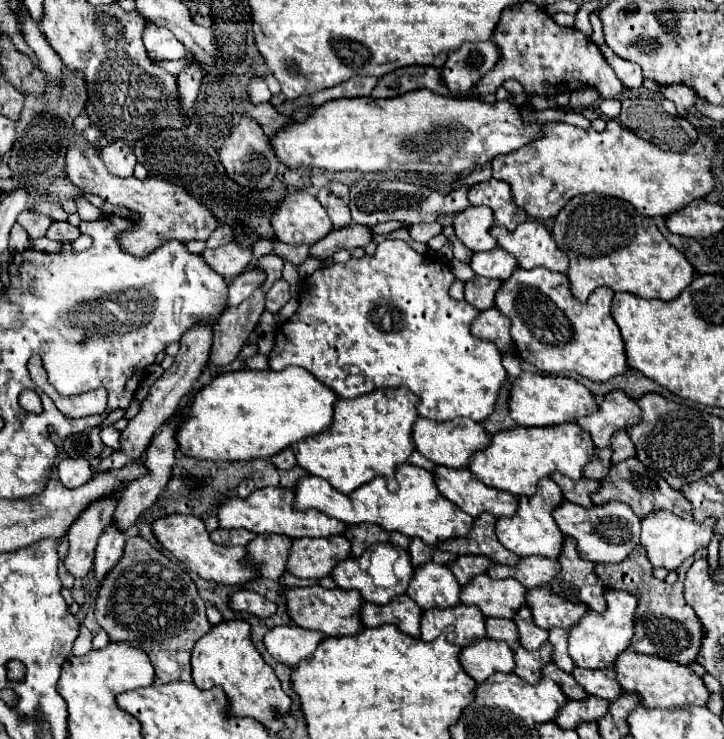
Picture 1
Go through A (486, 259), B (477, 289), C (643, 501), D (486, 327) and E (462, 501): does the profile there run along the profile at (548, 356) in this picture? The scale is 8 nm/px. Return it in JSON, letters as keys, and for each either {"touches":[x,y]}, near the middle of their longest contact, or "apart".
{"A":{"touches":[510,274]},"B":{"touches":[495,292]},"C":"apart","D":{"touches":[510,325]},"E":"apart"}

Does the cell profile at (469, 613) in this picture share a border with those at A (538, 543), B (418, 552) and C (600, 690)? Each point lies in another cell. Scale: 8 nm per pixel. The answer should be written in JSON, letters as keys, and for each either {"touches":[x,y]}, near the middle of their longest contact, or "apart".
{"A":"apart","B":"apart","C":"apart"}

